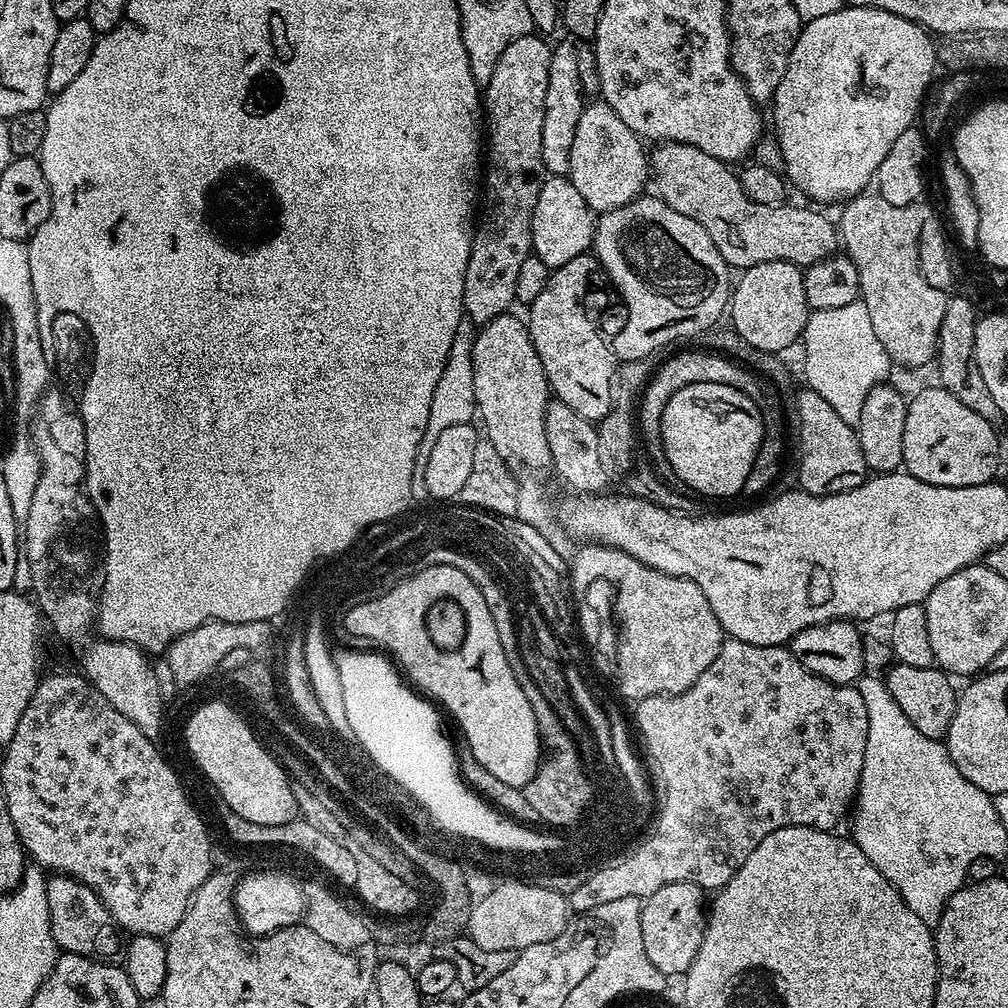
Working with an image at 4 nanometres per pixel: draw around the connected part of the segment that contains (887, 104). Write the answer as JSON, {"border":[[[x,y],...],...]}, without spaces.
{"border":[[[842,6],[834,14],[825,14],[822,18],[814,18],[801,27],[798,42],[794,42],[794,50],[788,59],[786,74],[782,74],[782,82],[778,82],[778,90],[772,95],[770,101],[770,109],[772,108],[770,124],[771,127],[772,124],[776,127],[776,140],[780,143],[780,156],[784,159],[785,169],[783,168],[783,171],[786,173],[791,187],[793,184],[794,187],[801,188],[812,200],[840,200],[839,202],[844,202],[853,196],[861,195],[867,189],[864,187],[867,184],[869,187],[873,183],[878,166],[882,166],[882,158],[886,158],[886,154],[890,154],[890,146],[894,146],[898,134],[902,134],[902,130],[913,127],[921,115],[926,93],[934,80],[932,71],[938,68],[937,45],[932,44],[931,39],[933,40],[933,37],[928,29],[920,24],[877,8]]]}

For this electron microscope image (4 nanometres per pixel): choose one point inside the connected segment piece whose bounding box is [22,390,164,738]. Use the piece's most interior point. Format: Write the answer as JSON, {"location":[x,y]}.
{"location":[120,671]}

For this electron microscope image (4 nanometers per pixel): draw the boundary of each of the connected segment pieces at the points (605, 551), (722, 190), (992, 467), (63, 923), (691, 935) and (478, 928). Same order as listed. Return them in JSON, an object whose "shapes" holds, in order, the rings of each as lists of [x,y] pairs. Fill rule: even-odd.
{"shapes":[[[[599,542],[581,543],[577,547],[575,555],[571,557],[570,563],[572,563],[570,584],[588,584],[588,580],[596,580],[596,576],[608,576],[608,580],[616,580],[616,584],[620,584],[620,616],[624,616],[624,648],[620,648],[620,676],[624,676],[624,691],[620,696],[625,701],[635,702],[645,700],[651,696],[673,696],[678,694],[682,690],[694,686],[694,682],[698,682],[702,670],[706,670],[706,666],[710,666],[710,662],[714,662],[714,658],[718,658],[718,650],[724,644],[726,633],[721,628],[714,610],[710,610],[710,602],[706,598],[706,594],[702,594],[702,590],[698,590],[698,586],[694,582],[690,582],[684,576],[671,576],[662,570],[646,566],[638,558],[623,552],[621,548],[611,548],[609,544]]],[[[660,142],[655,145],[656,149],[651,149],[650,152],[650,172],[654,177],[654,184],[656,180],[655,191],[658,193],[661,200],[665,200],[668,205],[674,210],[678,210],[678,214],[686,214],[686,218],[694,218],[694,222],[698,222],[698,226],[702,226],[702,230],[706,230],[706,234],[710,234],[710,238],[714,242],[714,246],[718,246],[718,254],[722,254],[722,258],[728,264],[729,269],[743,270],[750,266],[758,266],[762,262],[778,262],[785,260],[791,264],[799,264],[807,266],[818,262],[822,258],[833,255],[838,248],[838,228],[835,223],[832,224],[820,212],[815,212],[812,208],[799,208],[796,204],[785,202],[783,204],[775,204],[774,206],[766,206],[754,202],[754,198],[750,198],[746,194],[746,190],[740,185],[740,177],[734,171],[731,172],[729,165],[725,161],[714,158],[710,154],[706,154],[706,150],[698,150],[698,146],[690,146],[689,144],[679,144],[678,142]]],[[[924,388],[908,400],[906,434],[902,434],[903,467],[914,478],[934,486],[978,486],[989,483],[1001,467],[1000,436],[993,421],[974,414],[950,390]]],[[[53,875],[46,886],[46,902],[52,943],[61,953],[69,952],[105,962],[121,955],[121,929],[117,928],[116,920],[110,914],[110,910],[106,910],[106,906],[100,901],[98,894],[90,890],[90,886],[75,880],[73,876]]],[[[674,882],[662,886],[654,895],[643,901],[640,910],[642,922],[642,946],[646,946],[646,958],[658,966],[666,978],[683,977],[702,946],[706,927],[706,892],[690,882]]],[[[510,884],[500,888],[499,892],[493,892],[484,904],[476,910],[472,918],[472,937],[474,943],[482,946],[482,950],[514,950],[521,952],[524,948],[538,946],[538,942],[550,942],[550,938],[558,938],[562,930],[566,930],[570,919],[570,900],[567,895],[555,893],[553,890],[541,890],[541,888],[525,888],[524,885]]]]}

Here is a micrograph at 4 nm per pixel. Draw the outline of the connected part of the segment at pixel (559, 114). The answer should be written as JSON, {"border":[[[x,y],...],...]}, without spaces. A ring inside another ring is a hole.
{"border":[[[564,38],[561,44],[553,43],[550,54],[550,78],[546,82],[546,114],[542,118],[542,162],[548,176],[567,176],[570,170],[570,148],[574,146],[574,132],[578,130],[578,118],[586,97],[578,78],[575,43]]]}

